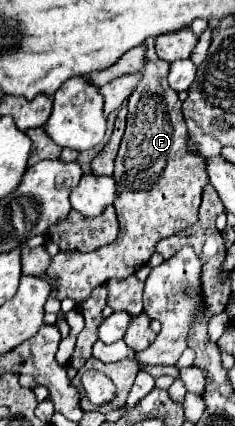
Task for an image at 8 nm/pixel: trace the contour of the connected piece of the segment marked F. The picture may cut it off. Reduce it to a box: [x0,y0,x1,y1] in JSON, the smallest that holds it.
[48,38,208,306]

